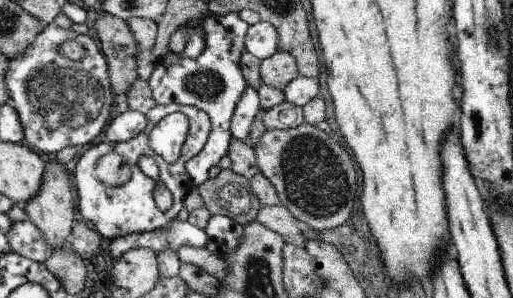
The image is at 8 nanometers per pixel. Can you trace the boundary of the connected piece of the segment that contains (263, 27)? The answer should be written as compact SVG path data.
M259 22L247 30L244 46L260 60L267 59L277 52L279 36L276 29L269 22Z

